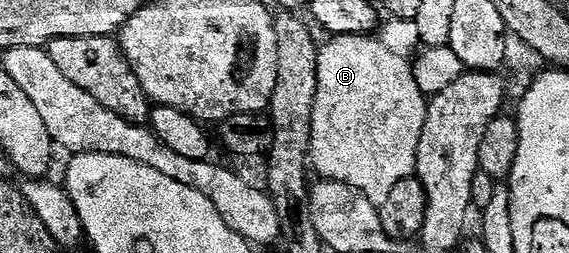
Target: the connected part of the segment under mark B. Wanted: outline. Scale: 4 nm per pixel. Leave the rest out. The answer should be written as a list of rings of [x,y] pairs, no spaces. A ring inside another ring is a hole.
[[[340,35],[326,40],[327,44],[319,47],[319,60],[317,61],[317,97],[313,105],[313,125],[311,126],[311,154],[310,166],[319,174],[318,178],[332,183],[344,183],[352,187],[354,191],[376,205],[383,203],[385,197],[393,190],[397,181],[409,179],[415,175],[415,162],[417,161],[417,141],[421,141],[421,129],[425,129],[425,113],[429,102],[428,96],[417,85],[412,64],[404,56],[397,53],[389,53],[385,45],[378,38],[366,35]]]

